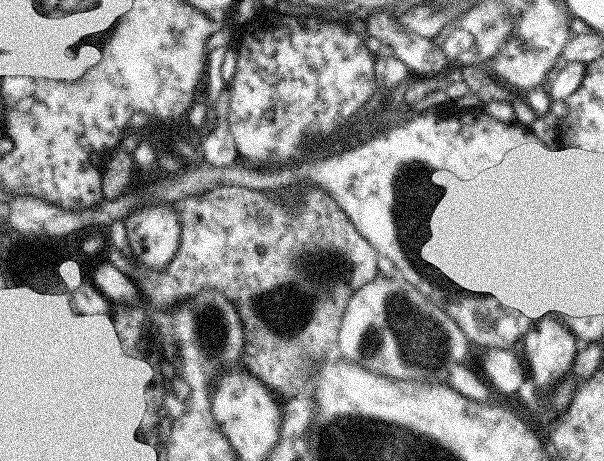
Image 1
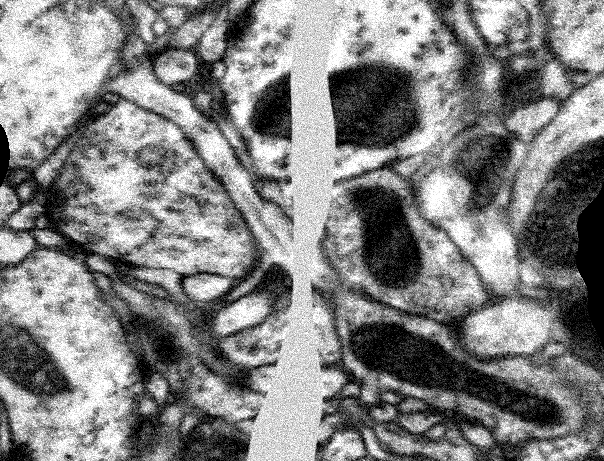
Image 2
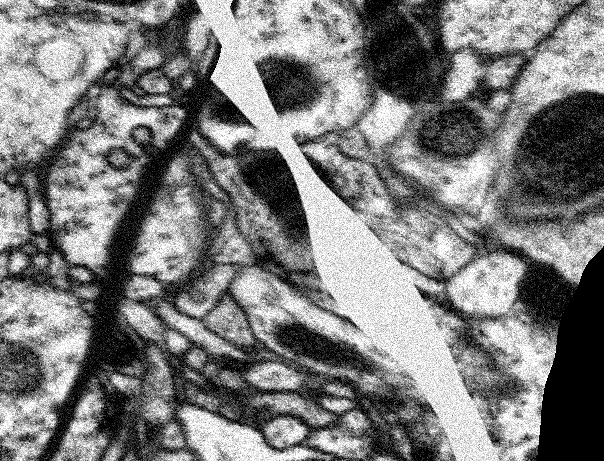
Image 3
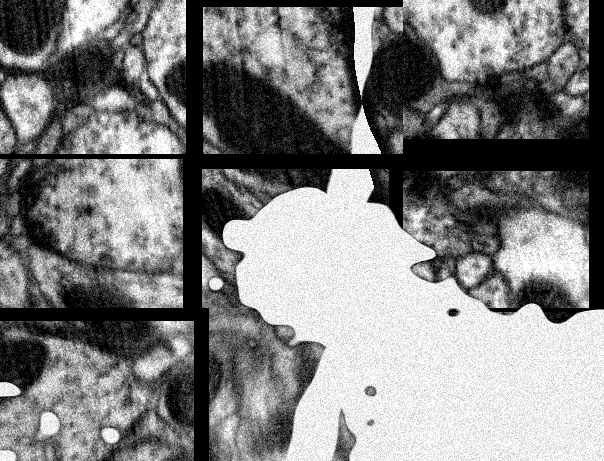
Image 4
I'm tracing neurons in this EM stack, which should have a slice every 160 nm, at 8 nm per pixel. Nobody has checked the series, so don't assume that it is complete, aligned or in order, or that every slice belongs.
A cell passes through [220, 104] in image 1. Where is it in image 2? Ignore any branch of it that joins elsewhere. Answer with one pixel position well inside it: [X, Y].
[205, 288]

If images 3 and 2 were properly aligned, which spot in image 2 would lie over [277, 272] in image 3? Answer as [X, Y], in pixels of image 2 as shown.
[366, 274]

